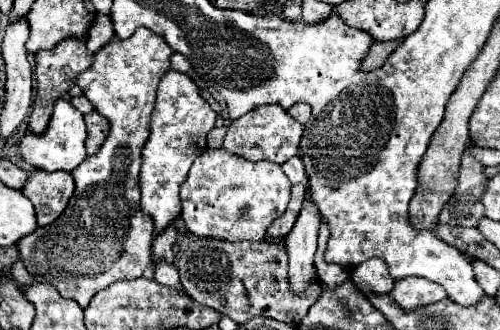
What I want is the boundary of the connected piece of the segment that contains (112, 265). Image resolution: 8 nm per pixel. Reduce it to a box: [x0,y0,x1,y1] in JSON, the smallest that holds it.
[18,27,170,309]

